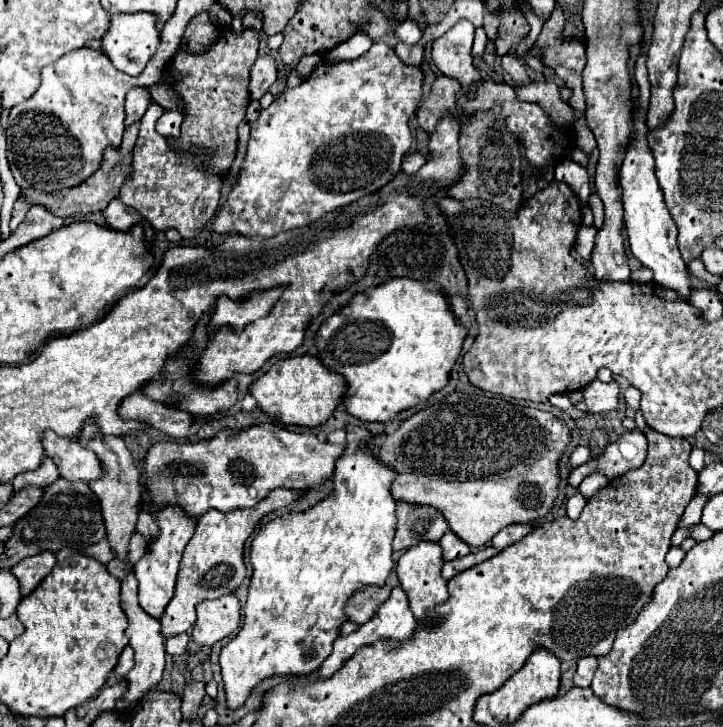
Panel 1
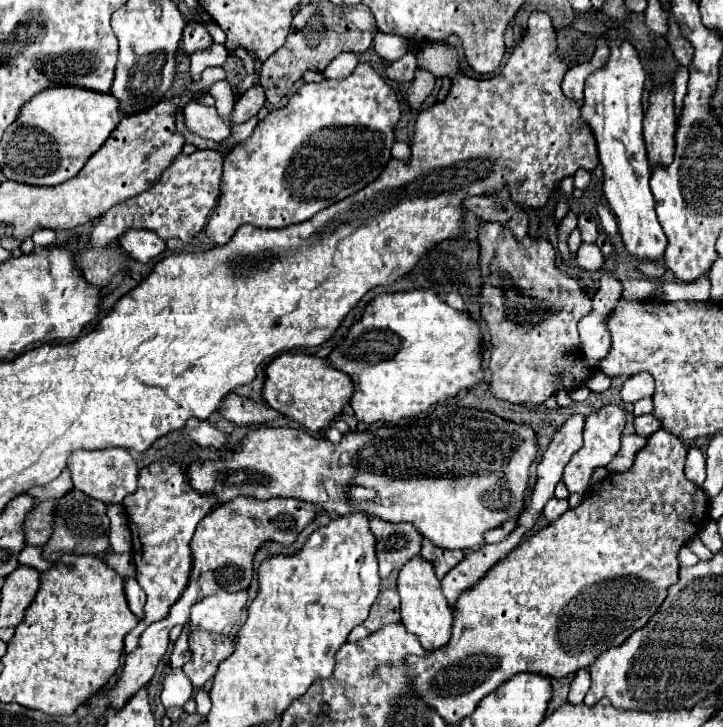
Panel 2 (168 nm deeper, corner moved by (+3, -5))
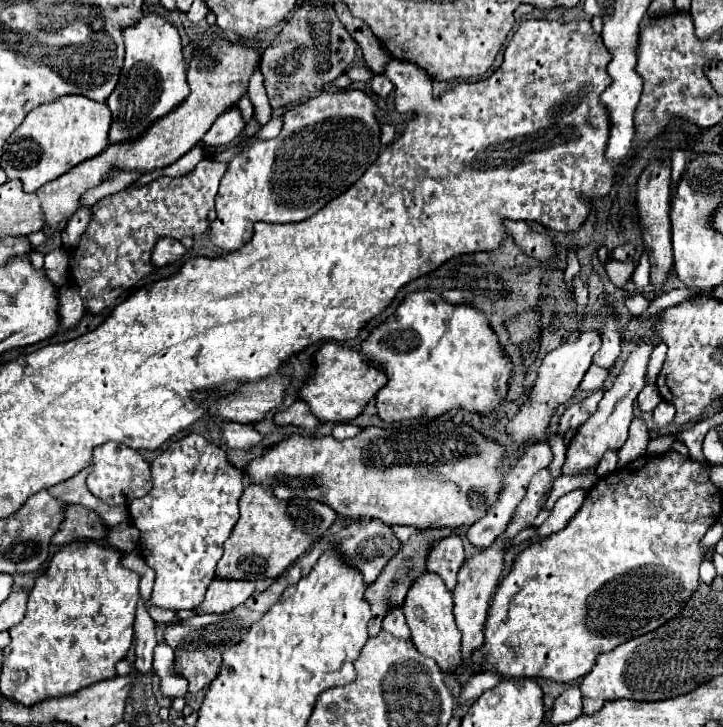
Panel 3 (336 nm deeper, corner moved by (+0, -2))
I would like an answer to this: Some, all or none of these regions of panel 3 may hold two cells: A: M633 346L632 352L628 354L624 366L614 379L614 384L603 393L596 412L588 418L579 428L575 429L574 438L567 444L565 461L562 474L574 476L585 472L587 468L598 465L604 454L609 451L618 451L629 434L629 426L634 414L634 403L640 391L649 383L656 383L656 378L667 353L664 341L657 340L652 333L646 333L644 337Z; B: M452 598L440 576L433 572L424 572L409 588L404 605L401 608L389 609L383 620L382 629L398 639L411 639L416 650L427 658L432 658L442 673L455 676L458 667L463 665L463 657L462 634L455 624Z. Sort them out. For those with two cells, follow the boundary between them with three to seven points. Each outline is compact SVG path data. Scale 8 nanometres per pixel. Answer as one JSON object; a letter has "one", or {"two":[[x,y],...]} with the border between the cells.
{"A":{"two":[[656,339],[649,355],[645,373],[645,378],[648,381]]},"B":{"two":[[401,608],[405,622],[410,630],[411,638]]}}

